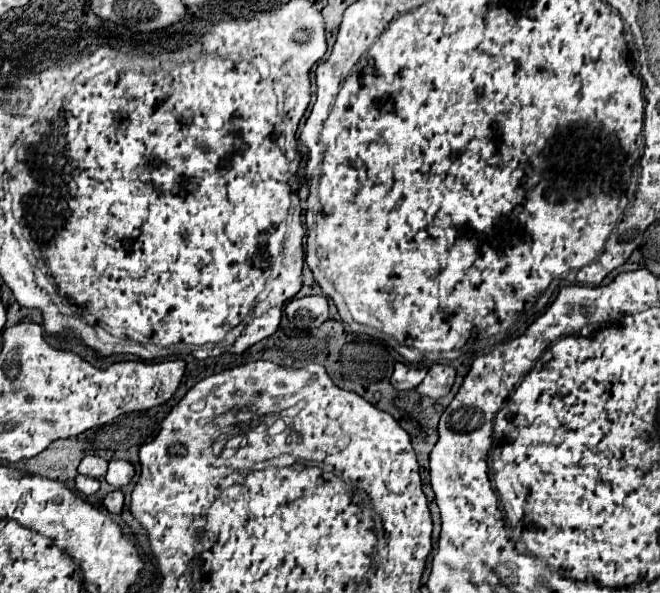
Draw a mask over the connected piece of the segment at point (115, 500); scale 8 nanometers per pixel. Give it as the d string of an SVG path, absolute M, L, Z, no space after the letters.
M115 490L115 492L109 492L103 500L103 506L111 512L111 514L121 514L121 508L123 508L123 492L121 490Z

